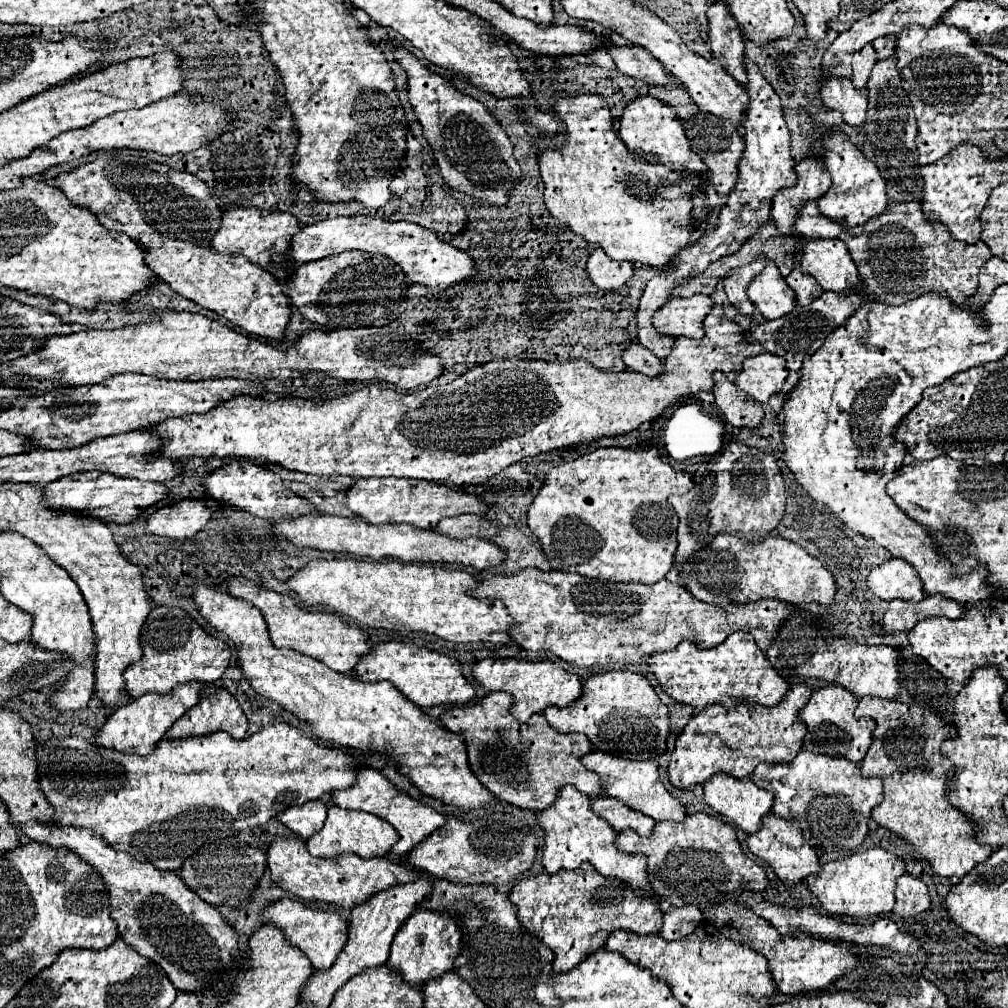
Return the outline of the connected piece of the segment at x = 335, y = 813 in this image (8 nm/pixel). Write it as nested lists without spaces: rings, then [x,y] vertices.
[[[332,806],[328,808],[328,818],[324,828],[314,836],[310,836],[306,840],[306,846],[312,856],[338,856],[342,852],[354,852],[362,858],[374,858],[374,856],[386,856],[396,842],[398,842],[398,832],[386,820],[368,812],[354,812]]]

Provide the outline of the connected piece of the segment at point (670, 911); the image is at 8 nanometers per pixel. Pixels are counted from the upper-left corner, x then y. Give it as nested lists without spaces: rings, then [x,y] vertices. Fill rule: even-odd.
[[[696,906],[686,908],[666,908],[664,922],[660,928],[660,936],[664,940],[680,940],[688,936],[702,920],[702,912]]]

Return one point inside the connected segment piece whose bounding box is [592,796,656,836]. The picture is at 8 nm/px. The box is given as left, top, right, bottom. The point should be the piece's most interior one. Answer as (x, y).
(621, 817)

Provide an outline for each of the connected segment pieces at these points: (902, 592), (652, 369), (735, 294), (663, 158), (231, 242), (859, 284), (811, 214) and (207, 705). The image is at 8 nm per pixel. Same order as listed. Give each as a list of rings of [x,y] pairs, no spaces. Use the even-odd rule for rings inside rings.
[[[890,558],[868,574],[868,588],[882,600],[912,600],[918,602],[926,596],[916,570],[900,558]]]
[[[638,342],[626,344],[626,348],[622,350],[622,360],[630,370],[636,370],[642,374],[660,374],[662,372],[660,360],[652,354],[652,350],[646,350]]]
[[[756,260],[748,266],[736,268],[730,276],[724,278],[724,290],[726,290],[726,296],[728,296],[730,304],[744,316],[754,314],[754,304],[750,302],[746,290],[750,286],[750,282],[764,270],[764,264],[766,264],[766,260]]]
[[[642,96],[636,100],[630,100],[624,110],[622,110],[622,118],[620,118],[620,128],[618,128],[618,136],[622,138],[622,142],[628,146],[628,150],[640,150],[644,154],[654,154],[648,156],[652,160],[658,160],[660,164],[666,164],[668,168],[674,170],[688,170],[688,172],[696,172],[702,178],[706,178],[708,168],[700,162],[700,158],[692,152],[690,142],[686,138],[686,130],[682,126],[682,120],[676,116],[674,108],[664,104],[662,100],[656,100],[652,96]]]
[[[232,208],[232,210],[224,212],[222,222],[220,222],[220,230],[212,238],[212,246],[220,254],[242,254],[258,266],[264,266],[270,270],[278,270],[278,268],[286,270],[292,266],[290,262],[276,266],[270,256],[284,254],[288,250],[290,238],[294,234],[298,234],[298,230],[300,230],[298,218],[288,212],[278,212],[278,210],[272,212],[272,210],[260,210],[260,208]]]
[[[810,240],[802,248],[800,270],[814,276],[824,290],[862,292],[864,282],[842,240]]]
[[[808,204],[800,210],[796,220],[796,232],[806,238],[838,238],[846,226],[842,222],[834,222],[834,218],[824,218],[816,204]]]
[[[214,688],[212,694],[206,692],[202,696],[198,706],[194,706],[178,722],[174,722],[174,726],[166,732],[166,738],[182,740],[208,736],[220,730],[228,732],[236,740],[242,740],[248,732],[248,718],[228,690]]]

